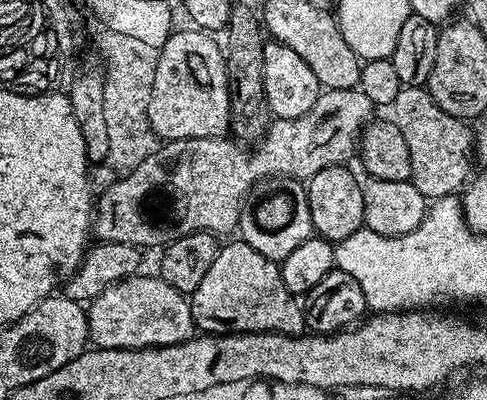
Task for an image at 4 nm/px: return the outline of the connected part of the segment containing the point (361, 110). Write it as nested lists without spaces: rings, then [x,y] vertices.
[[[358,87],[348,90],[325,88],[314,103],[314,107],[306,111],[306,115],[275,118],[253,148],[257,148],[253,153],[247,153],[244,150],[247,148],[243,144],[227,136],[164,141],[159,151],[139,163],[129,174],[113,180],[113,185],[101,197],[99,194],[94,205],[95,236],[101,241],[130,243],[141,247],[147,245],[163,247],[191,233],[223,235],[231,229],[233,232],[240,223],[240,207],[244,203],[244,198],[259,181],[266,177],[307,179],[326,167],[344,165],[351,157],[353,160],[364,126],[373,120],[372,112],[374,112],[372,101],[366,99],[366,95]]]

